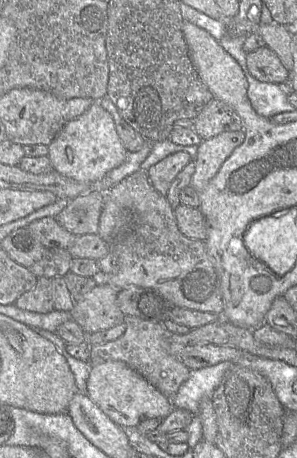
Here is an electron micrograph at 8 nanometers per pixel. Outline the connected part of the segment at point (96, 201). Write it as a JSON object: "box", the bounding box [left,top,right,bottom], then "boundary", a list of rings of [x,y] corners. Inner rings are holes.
{"box":[54,189,104,236],"boundary":[[[90,189],[69,200],[66,207],[54,218],[74,236],[97,234],[103,203],[104,192]]]}

